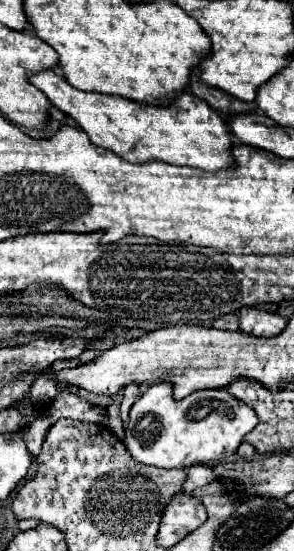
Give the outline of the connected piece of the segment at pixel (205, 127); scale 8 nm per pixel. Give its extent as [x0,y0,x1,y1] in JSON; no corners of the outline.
[28,68,232,172]

